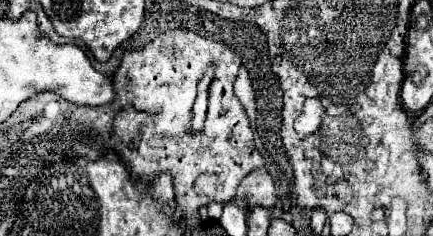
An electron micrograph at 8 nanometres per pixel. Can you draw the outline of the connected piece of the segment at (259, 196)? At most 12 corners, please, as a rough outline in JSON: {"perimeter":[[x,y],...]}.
{"perimeter":[[265,168],[241,180],[235,196],[245,214],[273,208],[275,186]]}

